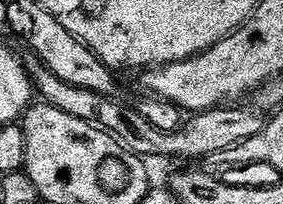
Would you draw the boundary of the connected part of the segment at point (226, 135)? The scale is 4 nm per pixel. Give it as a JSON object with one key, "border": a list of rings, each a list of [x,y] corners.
{"border":[[[33,62],[30,67],[30,82],[35,94],[45,104],[57,107],[63,113],[84,121],[94,129],[109,134],[124,150],[136,156],[148,155],[177,155],[180,159],[209,159],[211,160],[220,151],[230,149],[242,141],[250,141],[250,137],[258,137],[258,133],[266,122],[265,116],[251,111],[248,107],[240,105],[225,105],[216,107],[212,111],[202,111],[191,116],[192,119],[183,124],[178,131],[159,131],[150,125],[135,110],[123,111],[115,102],[115,98],[90,93],[90,89],[74,89],[74,85],[66,85],[58,81],[52,73],[42,64]]]}

